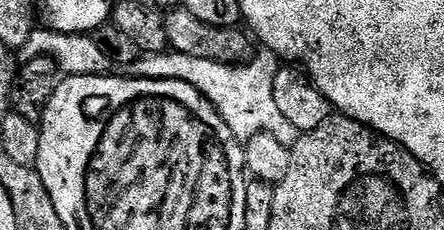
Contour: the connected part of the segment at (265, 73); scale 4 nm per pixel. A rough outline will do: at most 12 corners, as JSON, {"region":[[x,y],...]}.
{"region":[[161,54],[156,75],[182,80],[213,103],[244,142],[299,133],[275,106],[279,58],[240,64]]}

